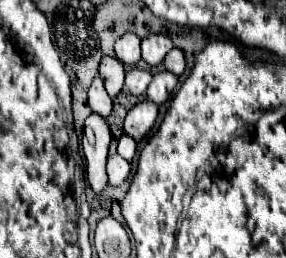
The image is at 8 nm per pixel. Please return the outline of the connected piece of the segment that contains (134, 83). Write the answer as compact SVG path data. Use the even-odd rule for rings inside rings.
M132 69L126 73L126 89L132 95L144 95L150 81L152 81L152 75L146 69Z

